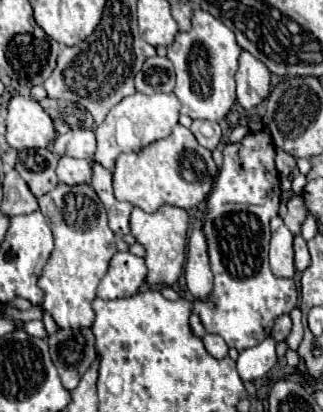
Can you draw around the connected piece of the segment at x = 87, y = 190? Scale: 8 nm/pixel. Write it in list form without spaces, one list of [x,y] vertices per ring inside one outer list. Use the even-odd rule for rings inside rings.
[[[59,183],[53,191],[39,199],[39,209],[55,237],[55,249],[39,279],[39,287],[45,293],[43,309],[53,315],[61,329],[91,327],[95,319],[91,303],[95,299],[97,285],[105,277],[109,261],[117,251],[115,233],[109,231],[105,207],[93,187],[65,187]]]

